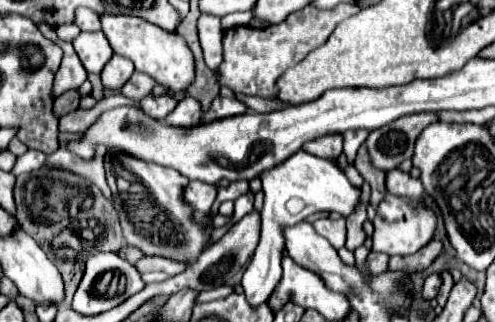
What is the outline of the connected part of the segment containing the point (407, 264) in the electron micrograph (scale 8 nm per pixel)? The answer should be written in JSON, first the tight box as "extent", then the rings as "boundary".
{"extent":[388,241,442,273],"boundary":[[[430,241],[426,247],[422,247],[418,253],[410,255],[410,257],[390,257],[388,261],[388,269],[400,269],[406,273],[414,273],[414,271],[424,271],[438,255],[442,253],[442,243],[440,241]]]}

